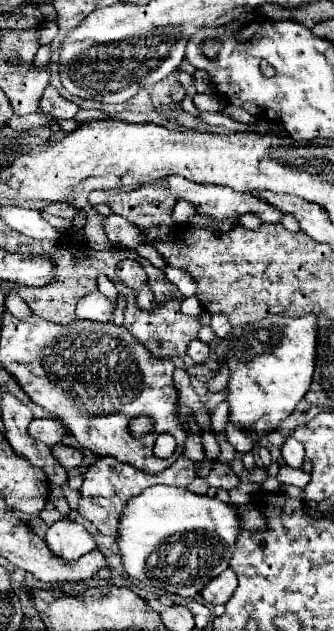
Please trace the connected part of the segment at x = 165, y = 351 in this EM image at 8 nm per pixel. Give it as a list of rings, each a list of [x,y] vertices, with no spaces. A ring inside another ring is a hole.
[[[171,299],[171,303],[163,303],[163,307],[157,307],[155,311],[139,311],[135,303],[131,301],[125,309],[125,327],[131,335],[135,335],[143,345],[155,355],[155,357],[183,357],[187,353],[189,341],[197,339],[199,323],[195,317],[185,317],[179,311],[181,299]]]

